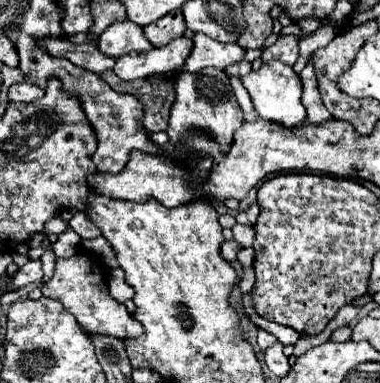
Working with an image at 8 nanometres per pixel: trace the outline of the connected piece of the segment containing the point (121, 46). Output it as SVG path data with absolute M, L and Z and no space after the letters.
M131 20L111 24L111 26L99 36L97 46L99 46L99 50L101 50L105 56L113 56L113 58L119 58L119 56L123 56L123 54L129 54L129 52L133 52L133 50L145 52L145 50L151 50L151 48L153 48L151 42L145 38L143 28L139 28L139 26L133 24Z

